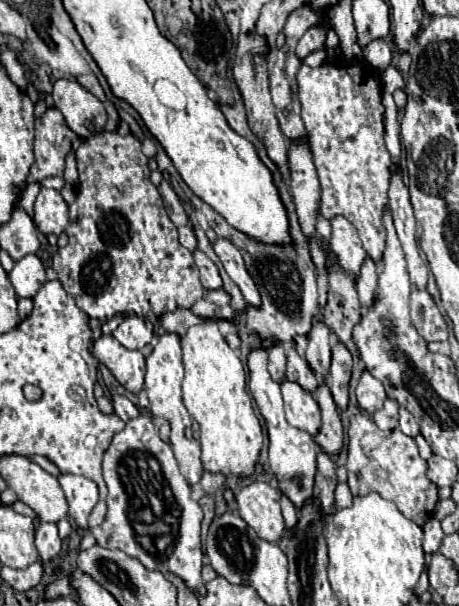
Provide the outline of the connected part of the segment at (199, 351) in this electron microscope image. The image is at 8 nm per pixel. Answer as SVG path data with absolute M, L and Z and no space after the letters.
M205 319L205 323L189 327L187 335L181 339L181 349L185 367L183 403L199 423L203 467L213 473L249 477L259 459L263 433L247 392L247 375L241 359L227 345L217 327L217 319Z

